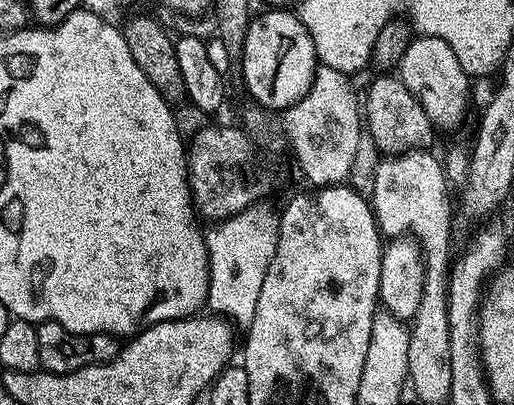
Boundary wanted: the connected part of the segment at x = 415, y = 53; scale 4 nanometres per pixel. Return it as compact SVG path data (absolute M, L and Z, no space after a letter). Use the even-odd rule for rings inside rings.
M420 35L413 38L411 45L402 53L398 64L398 77L414 93L414 97L426 109L426 117L433 121L441 119L444 123L458 123L468 107L468 83L470 77L458 65L454 49L438 37Z

